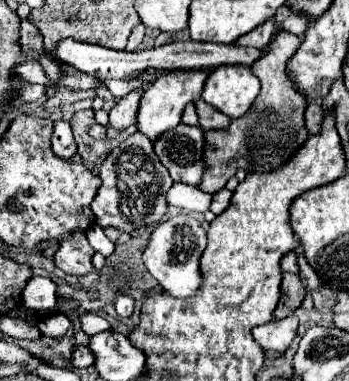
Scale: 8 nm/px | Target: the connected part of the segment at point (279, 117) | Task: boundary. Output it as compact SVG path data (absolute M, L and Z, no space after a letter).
M276 31L268 43L268 49L256 63L252 63L254 75L260 79L262 89L252 107L248 109L248 115L242 115L240 119L232 119L228 129L222 131L206 131L206 149L204 159L208 163L208 169L204 171L202 183L198 185L206 193L218 193L226 181L236 175L238 169L244 169L246 173L266 173L274 171L284 165L298 149L306 143L310 137L306 125L304 125L304 109L306 109L306 97L296 89L292 83L286 63L300 47L302 39L290 31Z

